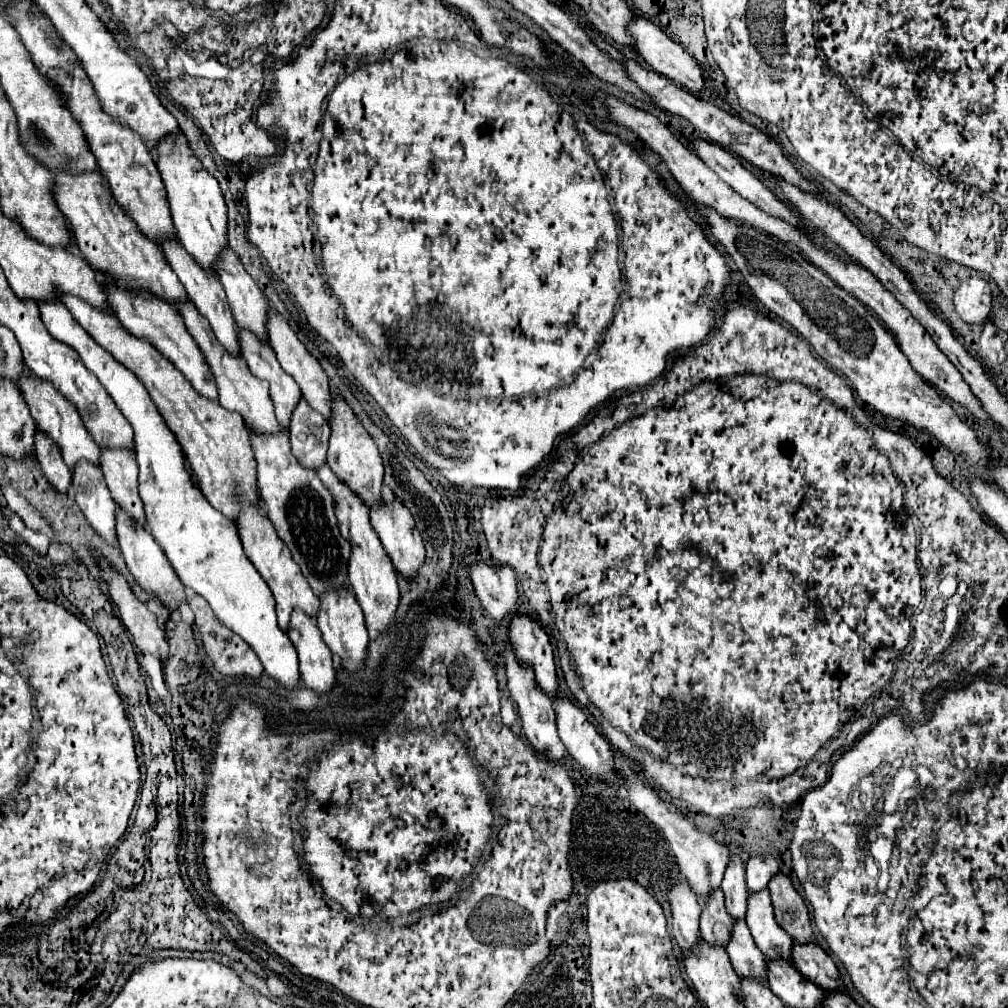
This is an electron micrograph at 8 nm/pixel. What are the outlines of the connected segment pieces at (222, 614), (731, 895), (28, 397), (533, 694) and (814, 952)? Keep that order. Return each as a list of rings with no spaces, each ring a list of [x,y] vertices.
[[[39,303],[41,321],[49,333],[71,345],[85,367],[101,381],[111,399],[117,403],[119,411],[129,419],[129,425],[135,431],[135,455],[139,465],[139,495],[145,505],[147,529],[161,545],[169,563],[173,565],[181,583],[201,595],[217,615],[217,619],[243,637],[257,657],[263,663],[263,669],[287,689],[297,687],[299,683],[299,661],[293,643],[285,631],[279,629],[275,617],[275,603],[267,583],[261,579],[257,569],[251,565],[243,553],[237,527],[229,523],[225,515],[211,507],[203,497],[201,489],[191,483],[191,475],[185,471],[185,455],[181,445],[167,429],[163,417],[157,413],[149,393],[135,379],[135,375],[115,361],[103,347],[93,343],[89,333],[85,333],[79,323],[69,315],[69,309],[63,303]]]
[[[731,855],[729,867],[725,869],[721,889],[725,893],[725,905],[731,917],[743,919],[747,911],[747,885],[745,885],[745,865],[739,855]]]
[[[29,371],[29,379],[21,379],[21,383],[17,383],[25,403],[29,405],[29,411],[37,423],[37,427],[41,431],[45,431],[59,447],[63,453],[65,463],[73,469],[75,463],[79,459],[87,459],[91,463],[99,463],[99,447],[97,443],[93,443],[93,439],[89,439],[89,433],[85,431],[81,417],[77,415],[77,407],[73,407],[73,403],[69,403],[61,391],[57,391],[53,387],[53,383],[45,383],[45,379],[37,379],[31,371]]]
[[[511,643],[505,645],[503,649],[503,657],[505,657],[505,673],[507,673],[507,693],[509,697],[517,703],[517,713],[521,717],[523,723],[523,733],[527,737],[527,741],[531,743],[533,749],[541,749],[549,759],[553,761],[561,761],[563,757],[567,757],[567,749],[561,743],[559,735],[557,735],[557,725],[555,725],[555,713],[553,713],[553,705],[551,705],[551,697],[545,695],[545,691],[541,691],[533,679],[533,671],[529,671],[529,667],[521,667],[521,663],[517,663],[517,655],[511,647]]]
[[[793,943],[791,947],[791,959],[793,965],[813,983],[817,983],[817,987],[821,989],[839,989],[839,973],[835,963],[831,961],[831,957],[817,945],[817,943]]]

